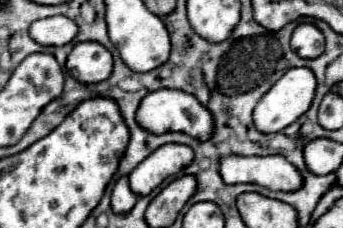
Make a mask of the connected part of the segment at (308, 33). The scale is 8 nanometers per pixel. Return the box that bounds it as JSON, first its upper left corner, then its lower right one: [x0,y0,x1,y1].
[292,22,324,58]

